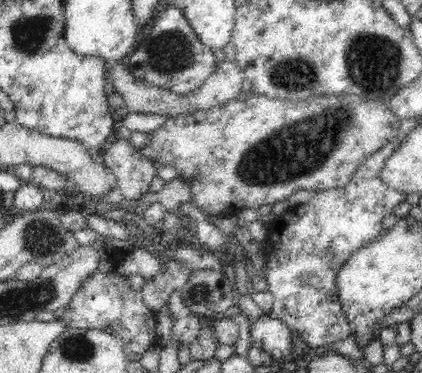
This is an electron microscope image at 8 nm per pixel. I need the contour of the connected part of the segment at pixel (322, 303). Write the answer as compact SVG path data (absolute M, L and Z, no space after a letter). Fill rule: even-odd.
M396 136L386 146L366 158L356 168L356 172L352 174L352 178L346 186L310 194L311 198L308 202L290 208L284 215L268 225L269 234L264 242L266 257L264 268L267 291L271 292L275 298L268 315L286 323L294 334L298 332L309 348L332 346L333 343L344 340L353 334L338 302L336 276L338 276L338 270L344 267L353 252L382 235L382 222L385 216L393 214L393 208L406 200L406 194L386 186L380 177L386 160L390 158L400 142L401 139Z

